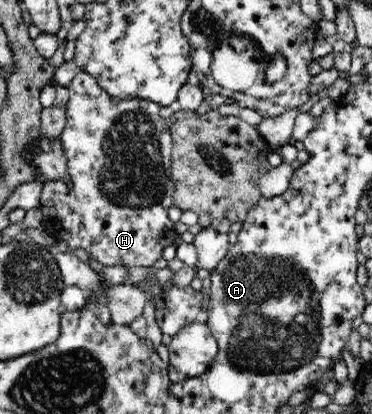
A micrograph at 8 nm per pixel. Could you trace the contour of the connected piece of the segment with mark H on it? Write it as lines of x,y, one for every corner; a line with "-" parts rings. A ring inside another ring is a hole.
86,73
77,74
68,86
69,100
64,106
66,108
66,125
61,132
59,139
65,151
65,161
67,161
66,177
59,181
46,182
43,185
40,205
38,209
41,211
43,220
42,226
45,230
49,230
49,234
55,239
63,239
68,242
70,252
74,252
77,248
83,248
89,254
95,257
97,262
103,263
105,266
153,266
153,263
162,257
162,250
171,244
176,238
175,223
173,223
167,215
167,210
173,204
174,184
172,181
171,163
172,163
172,136
170,135
169,124
167,120
159,115
160,106
151,101
141,98
117,99
111,97
105,89
99,86
95,77

